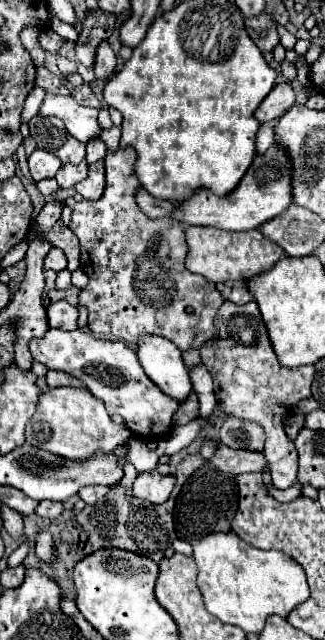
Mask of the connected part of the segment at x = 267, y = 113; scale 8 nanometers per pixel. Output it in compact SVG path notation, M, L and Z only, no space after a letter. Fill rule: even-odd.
M277 83L267 95L267 99L257 107L255 117L259 119L259 123L273 123L287 109L291 109L293 103L295 103L295 91L291 83Z

